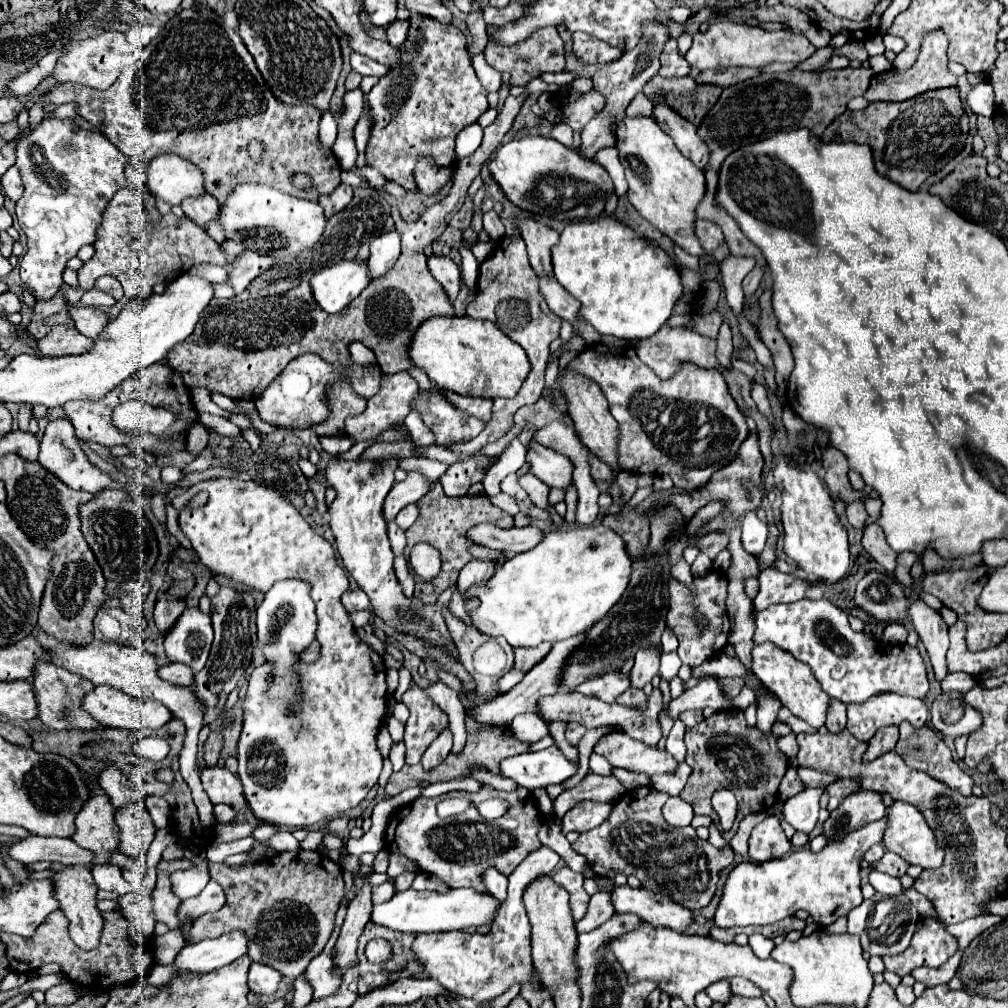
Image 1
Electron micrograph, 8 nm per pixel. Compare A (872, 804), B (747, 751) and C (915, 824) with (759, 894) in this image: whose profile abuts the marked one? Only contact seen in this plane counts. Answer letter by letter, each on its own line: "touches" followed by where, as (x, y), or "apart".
A: touches (856, 829)
B: apart
C: touches (883, 830)

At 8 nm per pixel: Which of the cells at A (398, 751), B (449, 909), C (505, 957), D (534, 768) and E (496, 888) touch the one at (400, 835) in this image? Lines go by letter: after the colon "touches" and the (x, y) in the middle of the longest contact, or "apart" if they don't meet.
A: apart
B: touches (469, 887)
C: touches (523, 859)
D: touches (525, 787)
E: touches (486, 870)

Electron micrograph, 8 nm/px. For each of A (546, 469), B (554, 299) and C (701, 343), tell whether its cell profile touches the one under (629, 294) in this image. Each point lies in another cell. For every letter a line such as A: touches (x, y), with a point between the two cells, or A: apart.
A: apart
B: touches (570, 294)
C: touches (653, 334)

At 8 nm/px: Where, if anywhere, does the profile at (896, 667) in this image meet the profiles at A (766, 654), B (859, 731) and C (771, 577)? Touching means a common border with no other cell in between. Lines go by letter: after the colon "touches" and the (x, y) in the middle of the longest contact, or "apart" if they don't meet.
A: touches (799, 661)
B: touches (882, 693)
C: touches (780, 602)

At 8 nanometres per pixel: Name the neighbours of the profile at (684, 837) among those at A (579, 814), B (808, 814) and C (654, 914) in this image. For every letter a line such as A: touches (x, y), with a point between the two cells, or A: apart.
A: touches (600, 823)
B: apart
C: touches (669, 897)

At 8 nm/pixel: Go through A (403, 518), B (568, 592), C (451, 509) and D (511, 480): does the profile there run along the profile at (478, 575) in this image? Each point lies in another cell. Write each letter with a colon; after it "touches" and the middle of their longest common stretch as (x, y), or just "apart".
A: apart
B: touches (479, 584)
C: touches (469, 562)
D: apart

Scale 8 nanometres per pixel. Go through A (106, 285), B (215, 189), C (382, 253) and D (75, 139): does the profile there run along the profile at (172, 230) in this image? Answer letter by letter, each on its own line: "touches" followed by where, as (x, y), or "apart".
A: touches (113, 277)
B: apart
C: apart
D: touches (103, 214)

